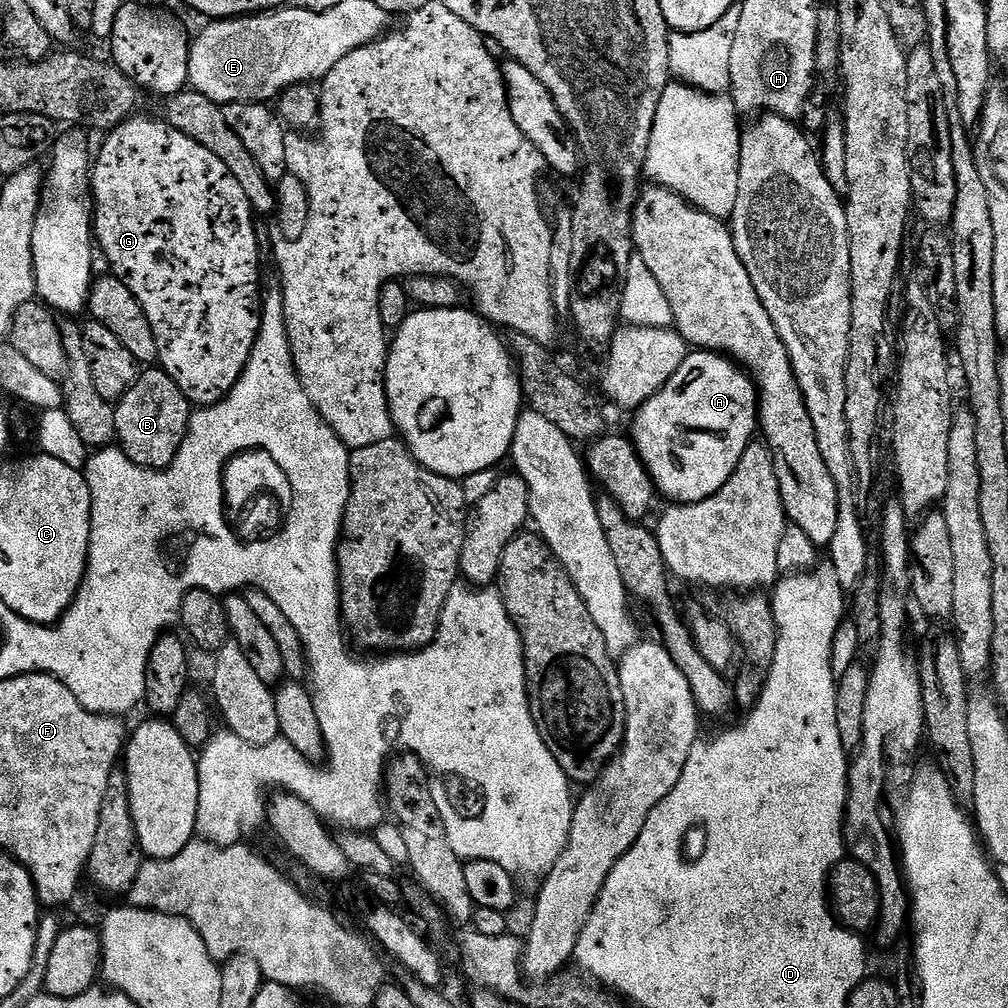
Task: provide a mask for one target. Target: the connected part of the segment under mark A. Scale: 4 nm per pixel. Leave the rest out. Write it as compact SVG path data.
M689 351L678 366L678 374L654 394L642 407L635 409L630 439L646 470L652 475L657 493L668 502L693 504L710 498L734 474L742 454L758 432L758 393L751 376L741 365L719 352Z

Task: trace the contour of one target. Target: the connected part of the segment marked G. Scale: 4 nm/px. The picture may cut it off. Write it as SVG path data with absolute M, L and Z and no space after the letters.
M133 115L131 120L111 129L104 140L104 145L98 148L92 165L92 198L94 201L94 240L104 251L106 259L112 263L111 271L115 277L133 291L135 298L141 303L150 326L153 327L154 338L157 339L159 367L186 394L189 405L207 406L225 400L232 393L232 388L246 370L246 362L254 350L254 342L260 329L260 314L262 311L262 288L260 292L260 244L256 241L256 224L250 202L246 198L246 190L238 186L238 178L226 170L222 158L214 158L206 146L198 146L186 134L171 128L163 119L151 120L148 116Z

